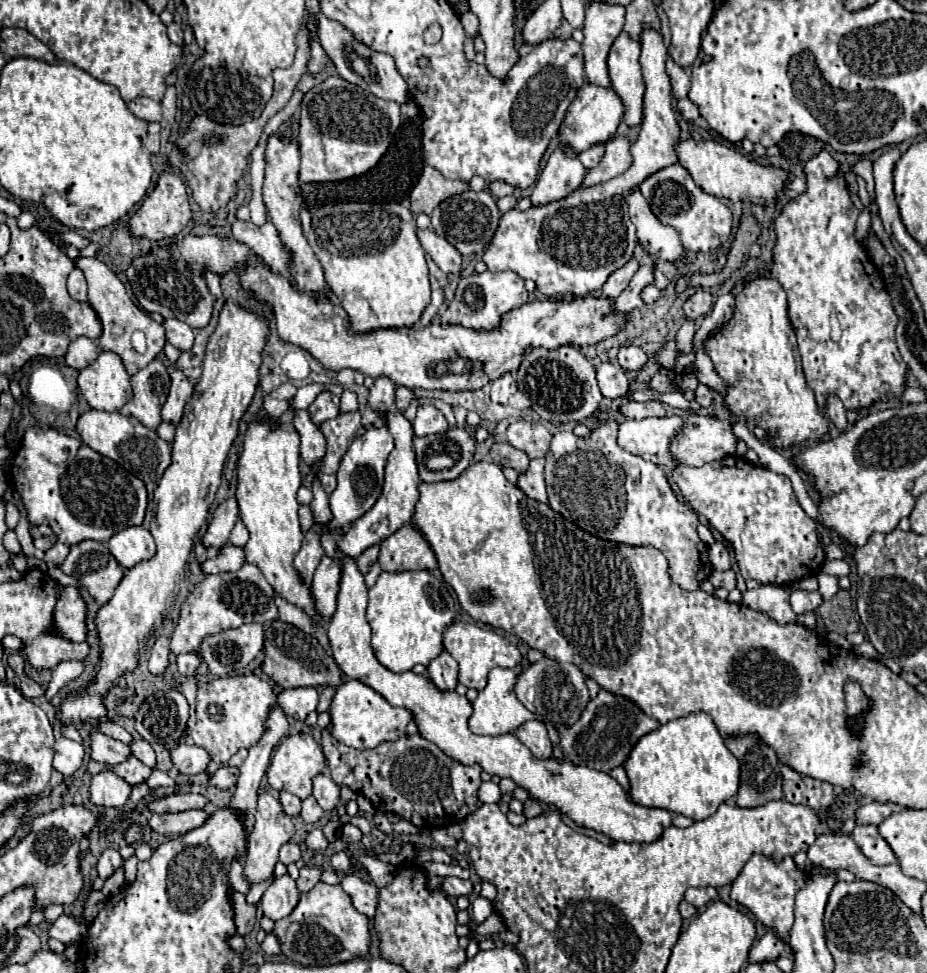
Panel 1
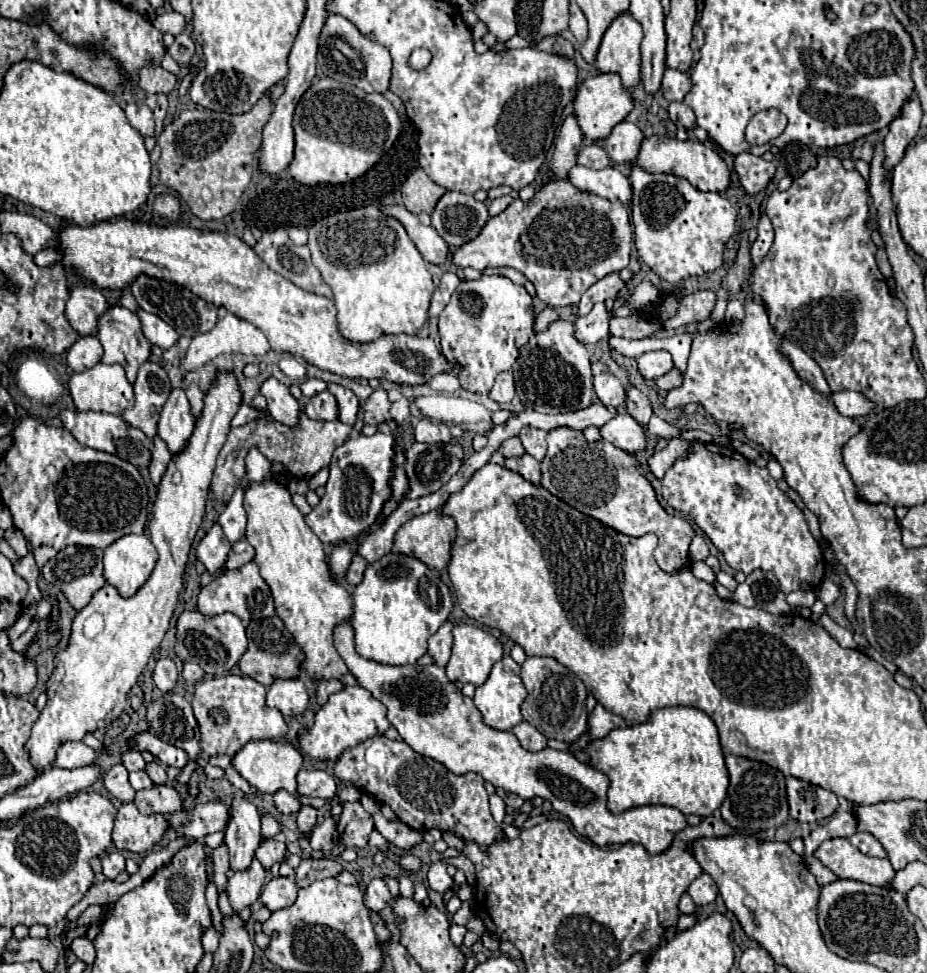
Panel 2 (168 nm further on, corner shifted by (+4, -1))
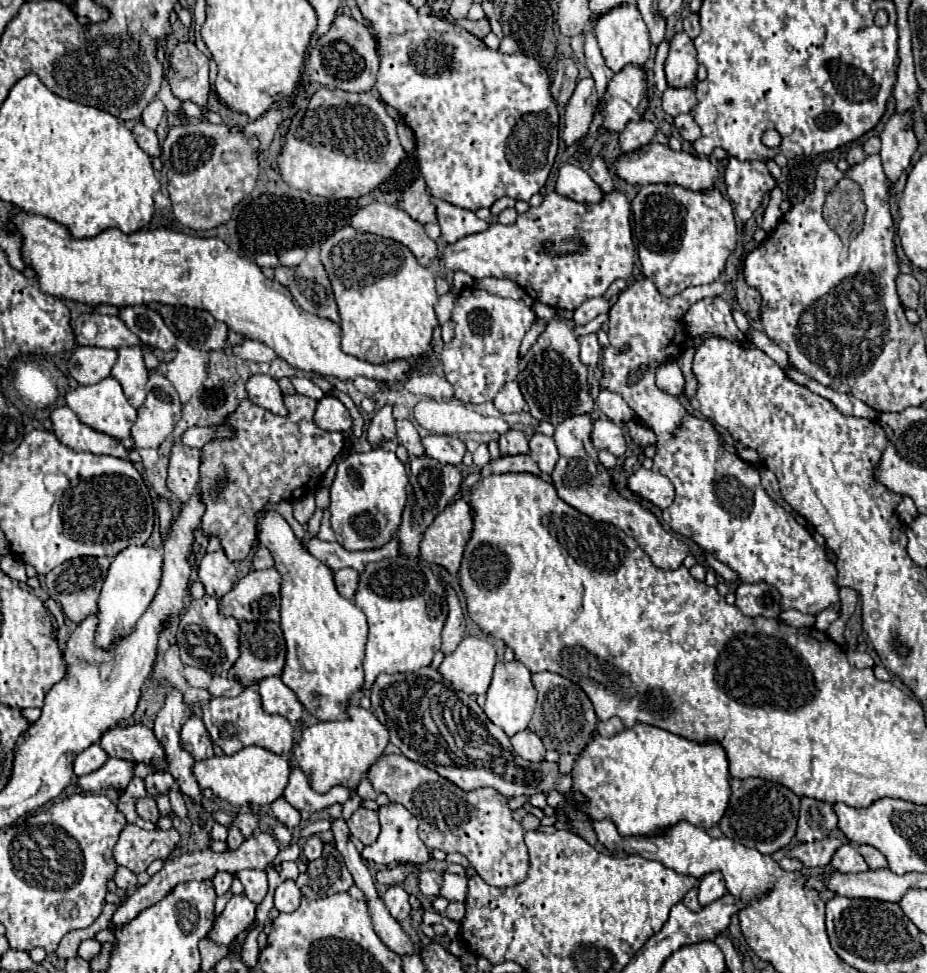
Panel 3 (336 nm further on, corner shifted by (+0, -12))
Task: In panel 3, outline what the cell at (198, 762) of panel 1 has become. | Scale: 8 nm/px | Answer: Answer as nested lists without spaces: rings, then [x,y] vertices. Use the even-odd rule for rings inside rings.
[[[144,724],[132,726],[116,726],[102,734],[100,748],[108,752],[108,756],[136,760],[144,764],[152,764],[158,770],[166,770],[164,752],[160,752],[160,744],[156,744],[156,736]]]

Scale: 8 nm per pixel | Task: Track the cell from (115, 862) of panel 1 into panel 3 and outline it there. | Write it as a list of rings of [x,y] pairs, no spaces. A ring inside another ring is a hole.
[[[118,866],[118,872],[116,872],[116,876],[114,876],[114,882],[116,882],[116,886],[118,886],[122,892],[126,892],[126,894],[134,892],[136,886],[138,886],[136,874],[130,872],[130,870],[124,868],[124,866]]]

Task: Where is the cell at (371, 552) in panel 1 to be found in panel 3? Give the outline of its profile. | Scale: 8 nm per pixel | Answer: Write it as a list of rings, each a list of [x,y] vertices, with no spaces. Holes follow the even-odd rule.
[[[342,568],[334,574],[334,584],[346,600],[354,600],[354,592],[358,588],[358,572],[352,568]]]

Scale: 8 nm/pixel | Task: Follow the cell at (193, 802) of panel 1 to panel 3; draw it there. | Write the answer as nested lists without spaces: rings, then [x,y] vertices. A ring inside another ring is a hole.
[[[150,796],[146,798],[138,798],[136,800],[136,814],[142,818],[142,820],[150,820],[150,822],[158,822],[160,818],[160,812],[158,812],[158,806],[156,806],[156,800],[152,800]]]

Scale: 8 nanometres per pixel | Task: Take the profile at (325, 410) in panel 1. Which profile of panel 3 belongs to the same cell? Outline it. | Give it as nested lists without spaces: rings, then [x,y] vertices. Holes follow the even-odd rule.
[[[324,396],[318,402],[316,414],[314,414],[314,422],[322,428],[322,430],[336,430],[336,432],[348,432],[352,426],[352,418],[346,410],[346,406],[334,398],[334,396]]]

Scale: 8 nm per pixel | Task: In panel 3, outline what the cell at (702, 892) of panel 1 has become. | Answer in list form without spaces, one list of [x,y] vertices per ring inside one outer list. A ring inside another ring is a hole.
[[[710,872],[710,874],[704,874],[700,878],[698,900],[700,900],[702,906],[708,906],[708,904],[716,902],[724,894],[726,894],[726,886],[724,886],[724,878],[722,878],[720,872]]]

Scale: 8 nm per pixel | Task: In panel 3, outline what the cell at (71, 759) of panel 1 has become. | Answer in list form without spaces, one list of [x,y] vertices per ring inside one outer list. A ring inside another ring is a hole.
[[[92,744],[88,750],[84,750],[80,756],[76,756],[76,760],[74,760],[74,774],[76,776],[90,774],[90,772],[98,770],[106,760],[108,760],[108,754],[98,744]]]

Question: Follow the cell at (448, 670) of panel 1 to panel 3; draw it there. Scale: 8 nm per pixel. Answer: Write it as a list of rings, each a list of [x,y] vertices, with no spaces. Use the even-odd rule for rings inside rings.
[[[446,586],[446,600],[448,600],[448,618],[442,628],[442,648],[440,648],[444,654],[454,652],[464,634],[464,612],[452,586]]]

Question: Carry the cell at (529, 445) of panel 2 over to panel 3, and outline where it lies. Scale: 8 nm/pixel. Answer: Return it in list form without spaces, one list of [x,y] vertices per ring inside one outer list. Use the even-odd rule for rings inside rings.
[[[536,432],[530,438],[530,456],[536,460],[536,464],[544,474],[550,474],[558,462],[558,450],[554,440],[550,436]]]

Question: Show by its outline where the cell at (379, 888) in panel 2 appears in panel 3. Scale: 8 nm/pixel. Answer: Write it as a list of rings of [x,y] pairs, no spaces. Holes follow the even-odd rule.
[[[390,886],[386,890],[386,894],[382,896],[388,912],[398,920],[402,922],[408,914],[410,914],[410,902],[408,902],[408,892],[402,888],[402,886]]]

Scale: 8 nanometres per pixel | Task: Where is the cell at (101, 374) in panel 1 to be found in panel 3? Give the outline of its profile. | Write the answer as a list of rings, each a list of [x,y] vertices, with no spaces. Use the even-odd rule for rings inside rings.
[[[104,378],[102,382],[92,384],[92,386],[78,386],[76,390],[70,390],[66,394],[66,406],[76,412],[82,424],[120,440],[124,446],[130,444],[130,428],[136,422],[136,410],[130,406],[128,398],[124,396],[118,380]]]

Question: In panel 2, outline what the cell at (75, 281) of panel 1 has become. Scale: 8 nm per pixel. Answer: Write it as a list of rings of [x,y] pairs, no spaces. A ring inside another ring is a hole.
[[[76,285],[66,303],[66,317],[80,335],[92,335],[92,329],[96,329],[96,317],[100,317],[106,307],[108,301],[100,289],[92,285]]]

